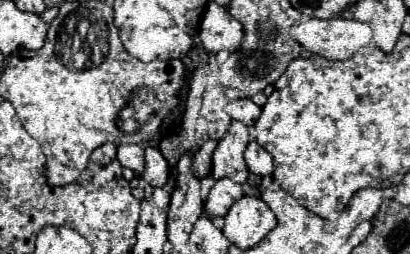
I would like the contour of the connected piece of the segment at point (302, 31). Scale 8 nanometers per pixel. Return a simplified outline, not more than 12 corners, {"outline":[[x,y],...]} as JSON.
{"outline":[[309,19],[295,41],[325,59],[351,59],[373,39],[369,23]]}

